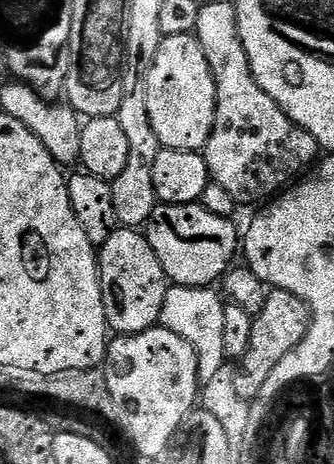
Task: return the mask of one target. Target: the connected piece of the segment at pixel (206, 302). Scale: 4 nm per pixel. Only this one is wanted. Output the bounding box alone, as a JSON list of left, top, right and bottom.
[160,284,227,383]

